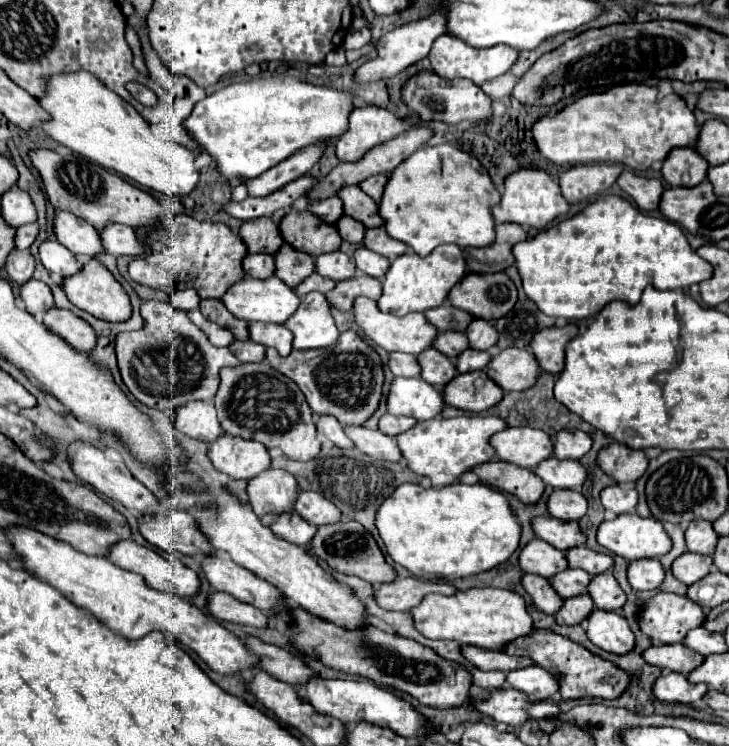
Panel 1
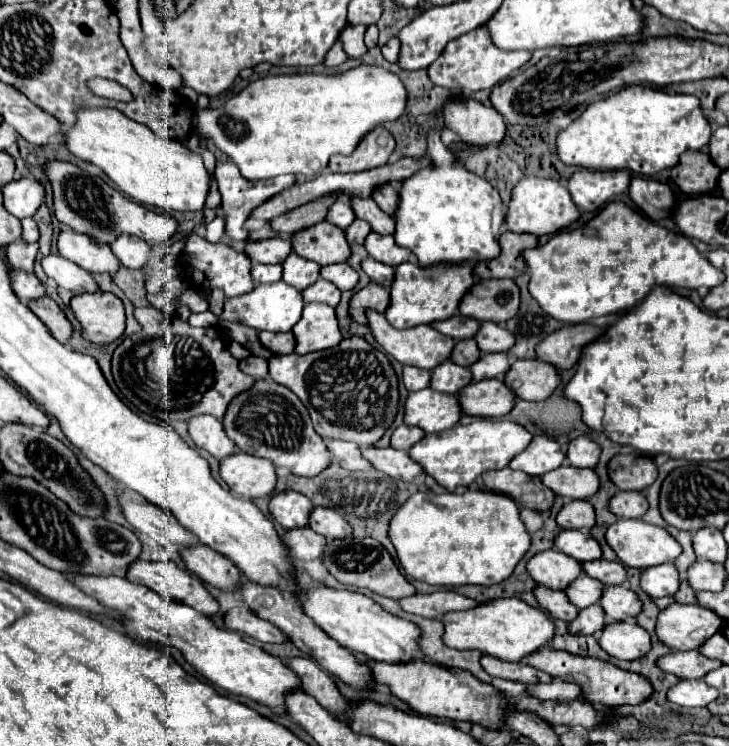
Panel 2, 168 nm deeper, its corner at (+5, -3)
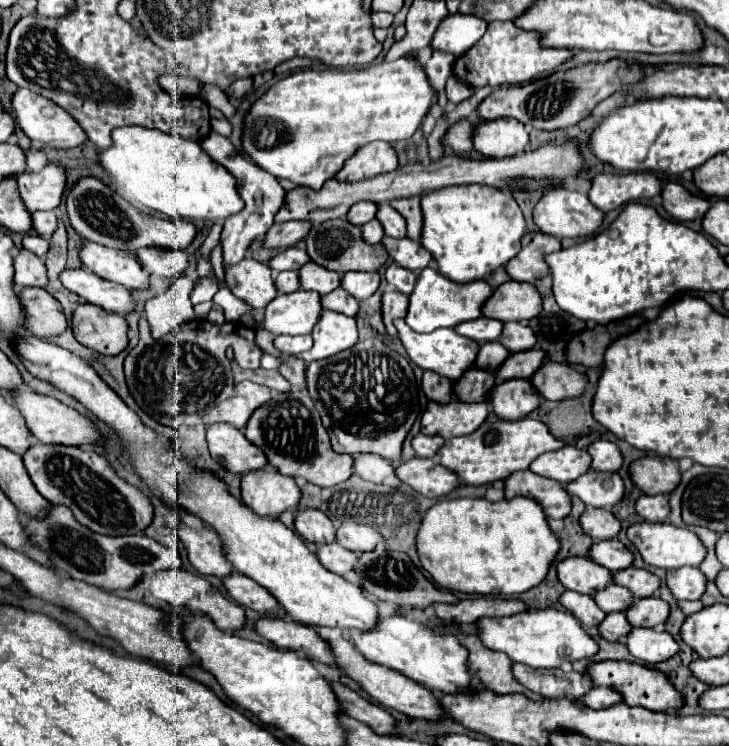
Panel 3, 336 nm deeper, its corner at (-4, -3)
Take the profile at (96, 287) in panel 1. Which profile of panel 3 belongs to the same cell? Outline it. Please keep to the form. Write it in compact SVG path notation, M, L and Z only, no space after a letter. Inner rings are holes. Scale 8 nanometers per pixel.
M80 304L74 310L72 332L82 346L102 356L118 356L128 346L124 316L106 312L94 304Z

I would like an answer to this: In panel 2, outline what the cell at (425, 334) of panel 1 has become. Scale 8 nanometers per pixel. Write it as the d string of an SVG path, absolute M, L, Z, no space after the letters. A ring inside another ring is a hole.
M367 310L367 320L369 320L369 328L371 328L375 342L379 342L387 354L391 354L395 360L399 360L401 364L407 364L407 366L433 370L437 364L441 364L443 360L449 358L453 344L455 344L453 338L443 336L441 332L431 328L429 324L423 324L419 328L403 328L403 332L399 332L397 328L391 328L391 324L387 324L383 314L371 312L371 310Z

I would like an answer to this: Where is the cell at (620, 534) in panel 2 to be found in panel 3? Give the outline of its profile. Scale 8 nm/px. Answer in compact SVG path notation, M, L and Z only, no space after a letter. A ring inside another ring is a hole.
M640 522L640 524L634 524L626 530L630 542L638 548L638 552L642 554L644 562L646 564L652 564L652 566L658 566L658 568L666 568L666 570L672 570L672 568L682 568L682 566L700 566L702 560L706 558L706 546L702 544L702 540L686 530L686 528L676 528L668 522Z

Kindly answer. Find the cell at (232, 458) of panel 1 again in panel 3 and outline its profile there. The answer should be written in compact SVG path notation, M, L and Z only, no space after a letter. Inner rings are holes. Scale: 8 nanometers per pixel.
M272 466L242 476L242 500L260 516L278 518L282 512L298 506L300 498L302 492L294 478L280 474Z

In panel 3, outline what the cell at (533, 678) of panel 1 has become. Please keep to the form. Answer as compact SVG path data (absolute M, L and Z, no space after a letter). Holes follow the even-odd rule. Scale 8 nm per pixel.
M598 686L594 690L590 690L582 702L588 704L590 708L594 710L600 710L600 708L610 708L610 704L620 704L624 698L620 696L620 692L616 692L614 688L608 688L608 686Z

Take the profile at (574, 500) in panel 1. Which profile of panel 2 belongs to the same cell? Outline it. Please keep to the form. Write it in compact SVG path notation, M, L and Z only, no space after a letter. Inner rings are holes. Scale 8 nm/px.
M571 500L563 504L555 520L561 528L591 528L595 524L595 510L587 500Z

